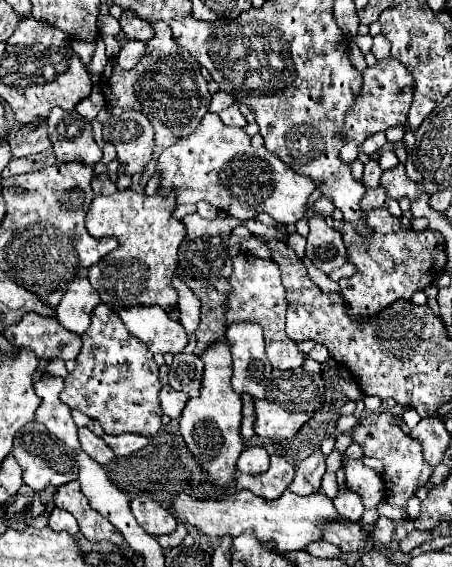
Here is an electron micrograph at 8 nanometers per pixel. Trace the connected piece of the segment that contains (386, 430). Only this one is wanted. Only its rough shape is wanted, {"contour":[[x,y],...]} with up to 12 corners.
{"contour":[[367,414],[353,440],[383,462],[393,506],[429,482],[433,466],[399,416]]}

